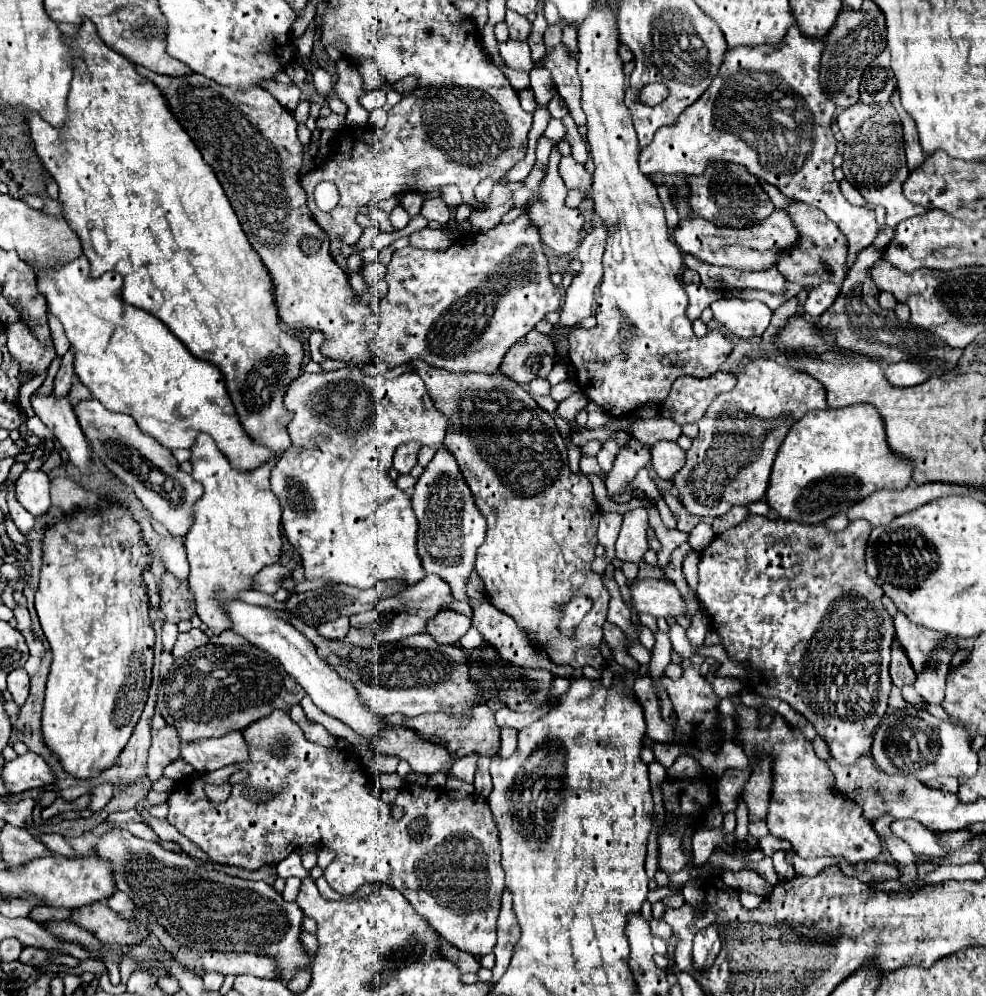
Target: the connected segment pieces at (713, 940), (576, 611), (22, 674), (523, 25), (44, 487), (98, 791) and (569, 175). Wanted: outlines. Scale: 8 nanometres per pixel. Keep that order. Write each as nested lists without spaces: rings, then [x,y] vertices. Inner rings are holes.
[[[716,925],[698,931],[692,947],[692,969],[694,971],[710,969],[718,953],[720,953],[720,937],[718,937]]]
[[[574,597],[570,603],[562,605],[562,609],[558,609],[562,613],[560,631],[564,633],[564,637],[572,637],[574,635],[576,625],[590,611],[590,607],[592,607],[592,601],[588,597]]]
[[[16,669],[8,675],[8,691],[10,691],[10,695],[18,707],[22,707],[26,703],[28,689],[30,689],[28,683],[30,683],[30,677],[24,669]]]
[[[508,11],[506,13],[506,23],[508,23],[508,31],[510,31],[512,41],[526,41],[528,35],[532,33],[532,23],[528,19],[520,17],[518,13]]]
[[[24,471],[18,481],[14,483],[14,493],[20,505],[30,511],[32,515],[42,515],[46,513],[52,503],[50,503],[50,479],[44,471]]]
[[[98,785],[92,789],[92,801],[90,801],[90,809],[92,811],[100,811],[110,799],[112,799],[112,785]]]
[[[572,155],[562,157],[558,169],[560,169],[560,175],[562,175],[564,183],[566,183],[568,187],[572,185],[570,189],[580,189],[580,191],[584,191],[584,193],[590,189],[590,185],[592,185],[592,173],[588,173],[584,165],[576,163],[576,161],[572,159]]]

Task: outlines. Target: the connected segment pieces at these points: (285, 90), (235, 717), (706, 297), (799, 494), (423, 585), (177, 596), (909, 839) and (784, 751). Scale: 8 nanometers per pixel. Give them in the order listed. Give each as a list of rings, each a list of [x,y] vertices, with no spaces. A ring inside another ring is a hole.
[[[274,81],[264,83],[264,85],[266,85],[266,89],[278,99],[278,103],[280,103],[284,109],[288,109],[290,113],[294,113],[296,105],[298,105],[298,101],[300,101],[300,89],[298,89],[296,85],[284,85],[284,83],[274,83]]]
[[[208,643],[208,649],[196,649],[174,661],[168,677],[160,683],[156,703],[166,723],[178,729],[178,735],[184,743],[190,743],[206,737],[222,737],[230,731],[244,731],[254,721],[268,717],[274,709],[288,713],[292,705],[298,705],[304,695],[306,691],[288,673],[282,673],[282,665],[278,665],[274,657],[262,653],[260,649]]]
[[[682,283],[682,287],[686,289],[688,295],[688,307],[686,307],[686,315],[690,315],[690,321],[696,321],[700,317],[700,313],[714,301],[720,299],[718,291],[710,291],[706,289],[702,283]]]
[[[862,403],[846,409],[808,411],[796,425],[792,425],[784,443],[778,449],[764,499],[778,517],[802,525],[816,525],[838,513],[846,513],[852,505],[856,505],[878,489],[904,489],[910,479],[912,465],[890,451],[880,413],[872,405]]]
[[[426,575],[422,581],[414,583],[412,587],[406,587],[400,595],[378,601],[372,611],[364,611],[364,613],[350,615],[350,631],[348,631],[348,635],[342,639],[342,643],[340,643],[340,641],[326,641],[326,639],[322,639],[322,637],[318,635],[316,628],[304,624],[298,617],[295,617],[286,609],[283,602],[275,601],[272,596],[266,593],[257,590],[243,591],[239,593],[239,599],[251,605],[269,607],[286,612],[292,617],[292,625],[310,641],[314,641],[314,645],[316,645],[316,649],[318,649],[318,657],[322,657],[322,661],[328,663],[328,657],[330,657],[330,655],[336,655],[336,657],[344,663],[344,661],[348,661],[348,657],[350,657],[350,653],[352,653],[354,647],[376,649],[376,647],[382,645],[382,643],[394,643],[394,641],[402,641],[402,639],[406,639],[406,637],[410,637],[410,635],[424,633],[424,631],[426,631],[426,621],[432,619],[436,613],[440,613],[440,605],[452,601],[452,591],[450,591],[450,585],[446,585],[446,581],[442,581],[440,577]]]
[[[172,573],[164,575],[160,587],[160,613],[166,615],[170,623],[178,623],[182,619],[190,619],[196,611],[190,603],[190,593],[184,581],[178,581]]]
[[[896,819],[892,823],[892,833],[910,845],[910,849],[916,855],[918,863],[922,863],[922,859],[920,859],[922,855],[928,855],[930,859],[946,857],[946,851],[938,845],[932,831],[928,827],[924,827],[920,821]]]
[[[738,705],[736,721],[740,725],[738,741],[744,745],[748,757],[754,753],[760,753],[760,757],[774,757],[774,787],[768,807],[770,835],[786,839],[802,859],[828,855],[842,857],[850,865],[856,865],[862,861],[874,861],[884,851],[882,839],[862,815],[862,809],[836,791],[834,773],[830,773],[826,761],[816,757],[810,741],[784,723],[780,715],[774,715],[774,721],[766,731],[760,731],[760,713],[744,705]]]

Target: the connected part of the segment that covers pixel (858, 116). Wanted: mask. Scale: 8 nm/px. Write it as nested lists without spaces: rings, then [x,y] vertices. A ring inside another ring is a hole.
[[[858,101],[856,105],[852,105],[850,109],[844,109],[838,115],[838,127],[840,127],[840,133],[844,135],[844,141],[846,141],[846,149],[842,153],[844,155],[842,171],[844,171],[846,179],[856,185],[856,189],[864,195],[864,199],[868,203],[882,205],[886,209],[886,223],[890,229],[894,229],[900,221],[904,221],[908,217],[916,217],[916,215],[926,213],[926,209],[922,205],[910,203],[902,193],[902,185],[908,177],[908,167],[906,167],[906,157],[904,157],[902,121],[900,121],[898,111],[894,109],[892,103],[862,103],[862,101]]]

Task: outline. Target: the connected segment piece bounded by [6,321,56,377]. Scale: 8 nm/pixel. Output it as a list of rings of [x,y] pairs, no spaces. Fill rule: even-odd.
[[[16,321],[8,327],[6,345],[14,359],[22,365],[24,377],[46,373],[50,361],[56,357],[54,341],[50,339],[46,345],[40,345],[40,341],[34,337],[34,333],[30,333],[30,327],[24,321]]]

